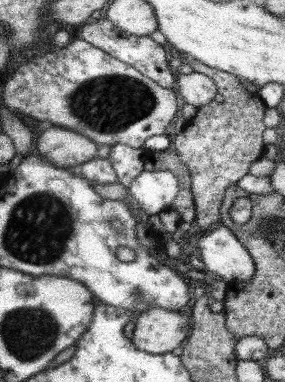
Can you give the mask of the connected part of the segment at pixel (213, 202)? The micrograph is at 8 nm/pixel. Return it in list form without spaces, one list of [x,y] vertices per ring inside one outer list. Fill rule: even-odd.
[[[186,54],[181,58],[192,66],[194,72],[209,76],[223,98],[220,103],[212,99],[200,106],[171,141],[172,149],[189,172],[196,224],[206,230],[220,220],[219,210],[226,189],[236,185],[248,174],[250,164],[262,156],[265,145],[262,143],[263,117],[267,108],[257,93],[240,87],[241,80],[237,76],[204,66]]]

